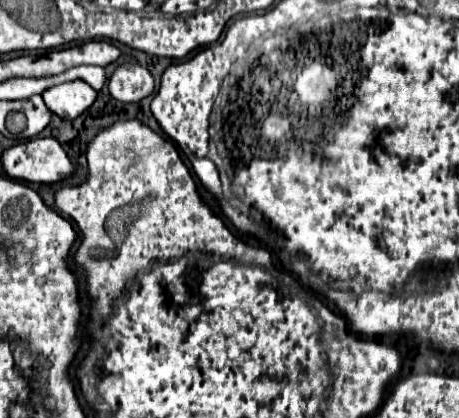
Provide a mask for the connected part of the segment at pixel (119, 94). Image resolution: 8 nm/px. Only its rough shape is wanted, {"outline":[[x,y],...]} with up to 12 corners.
{"outline":[[121,64],[109,78],[119,102],[139,102],[153,92],[145,66]]}

